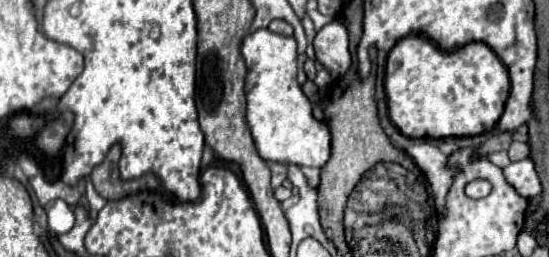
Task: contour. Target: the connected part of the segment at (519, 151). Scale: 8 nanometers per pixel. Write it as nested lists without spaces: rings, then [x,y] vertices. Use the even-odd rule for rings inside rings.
[[[513,141],[511,147],[509,147],[509,159],[511,161],[519,161],[519,159],[527,159],[531,153],[529,145],[527,143],[521,143],[521,141]]]

